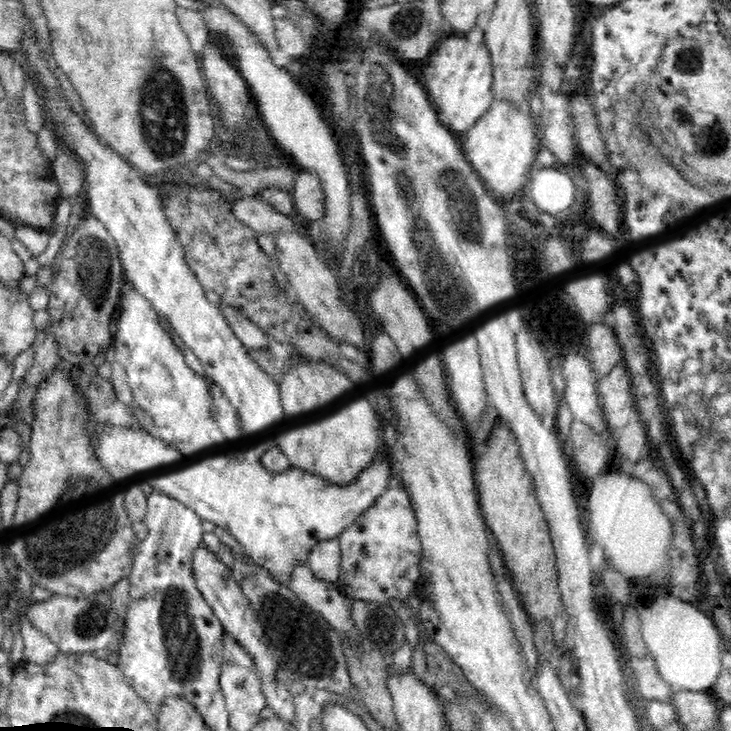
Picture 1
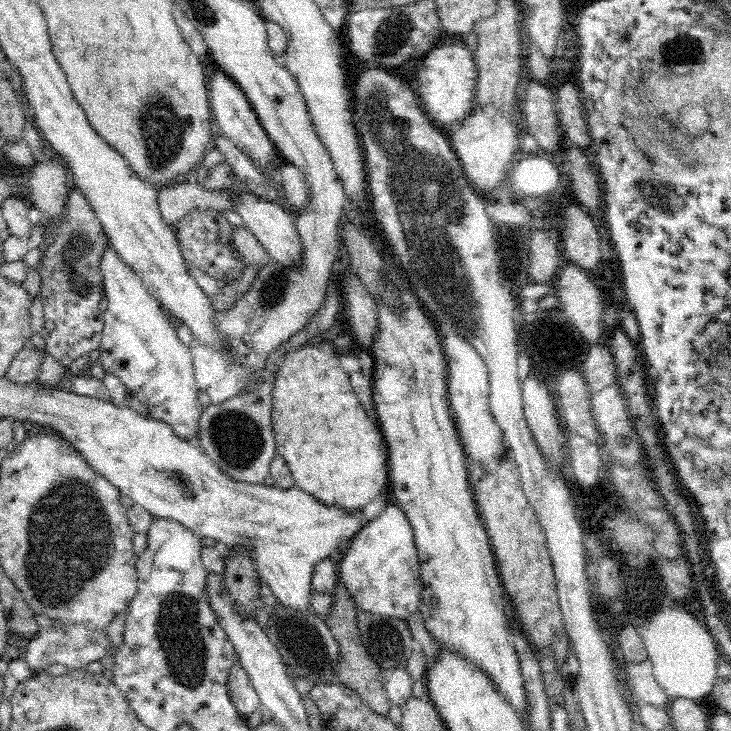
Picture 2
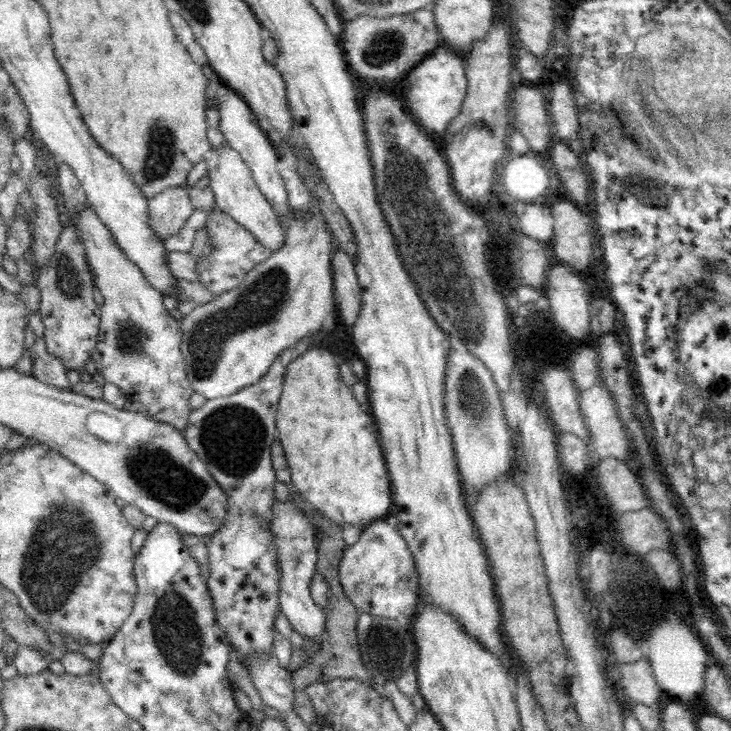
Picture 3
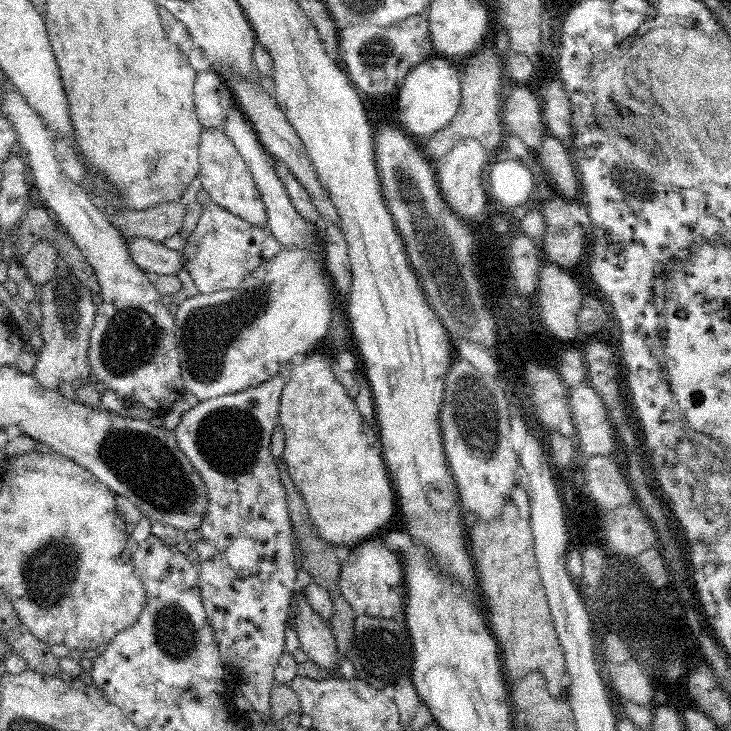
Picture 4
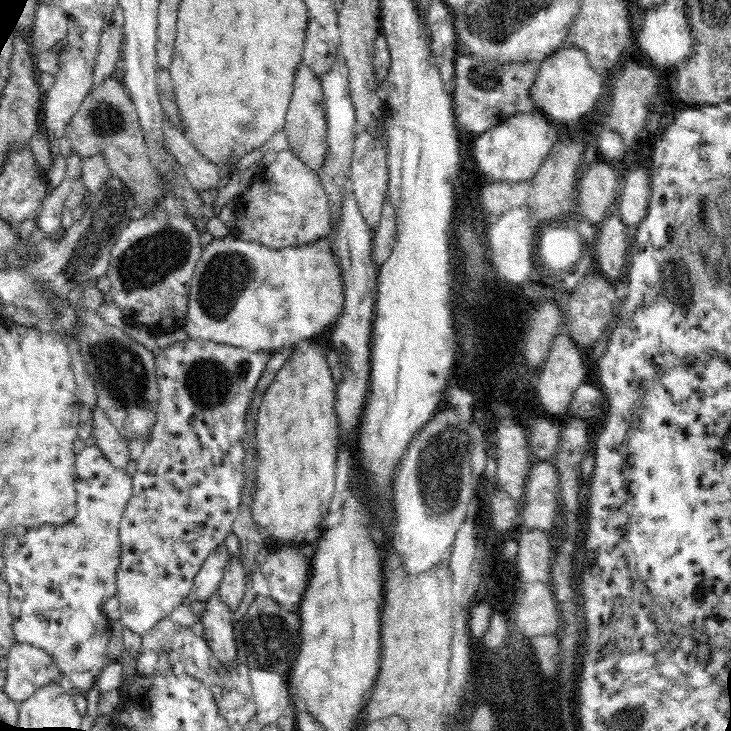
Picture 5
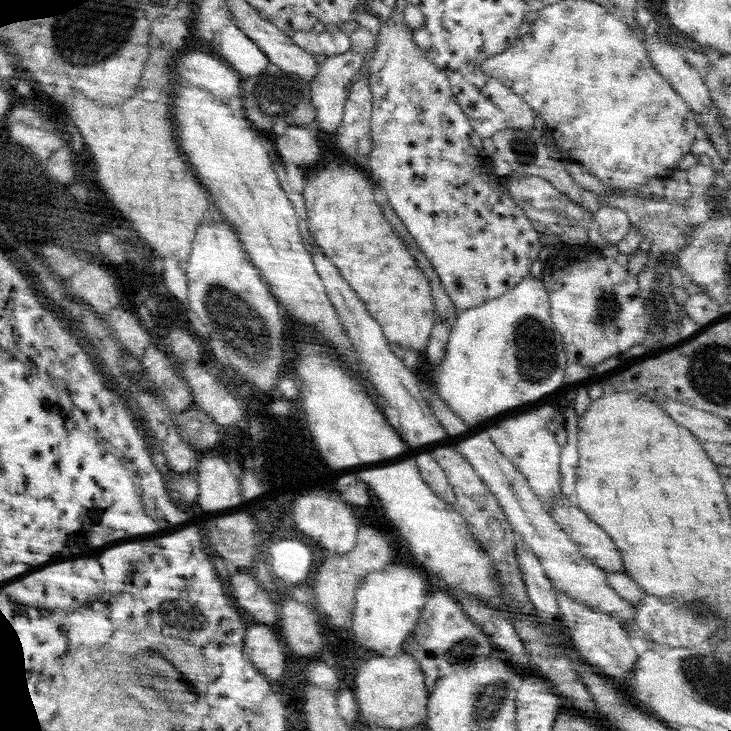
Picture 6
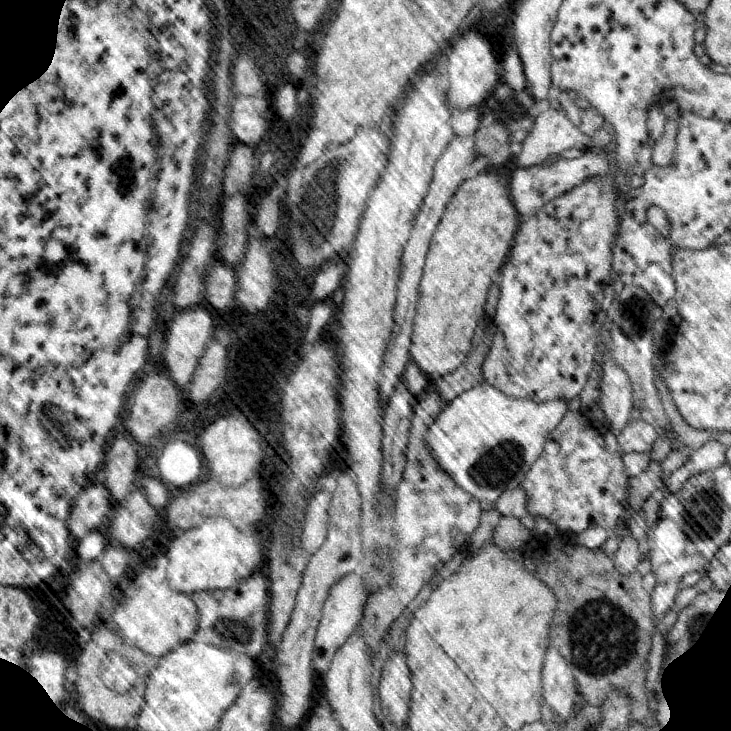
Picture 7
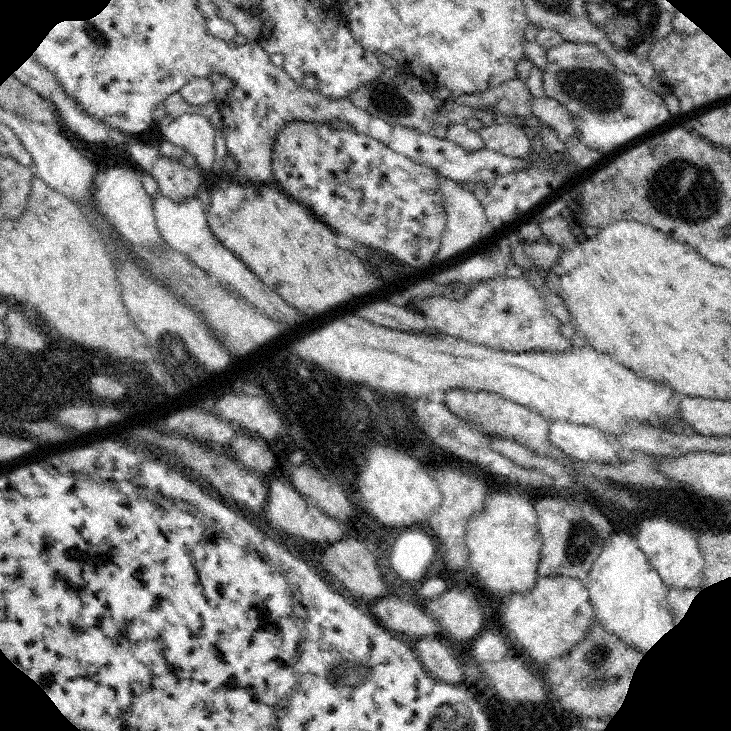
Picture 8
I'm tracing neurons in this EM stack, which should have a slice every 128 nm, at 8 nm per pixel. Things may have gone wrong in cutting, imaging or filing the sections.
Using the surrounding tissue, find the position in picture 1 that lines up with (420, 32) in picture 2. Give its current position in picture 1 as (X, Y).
(423, 39)

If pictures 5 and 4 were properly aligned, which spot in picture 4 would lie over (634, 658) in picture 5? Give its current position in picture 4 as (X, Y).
(724, 536)

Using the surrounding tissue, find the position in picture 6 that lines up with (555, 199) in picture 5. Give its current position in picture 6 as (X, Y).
(320, 601)

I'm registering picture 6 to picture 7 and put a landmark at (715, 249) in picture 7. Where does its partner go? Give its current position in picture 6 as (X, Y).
(526, 39)

